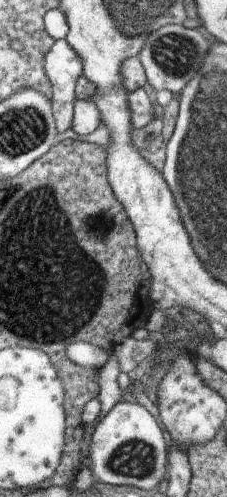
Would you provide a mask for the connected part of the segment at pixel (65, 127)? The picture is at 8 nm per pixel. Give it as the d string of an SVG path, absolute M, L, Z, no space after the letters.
M58 39L47 56L47 76L53 84L50 93L56 130L60 135L72 130L75 117L76 84L85 76L84 59L68 42Z

